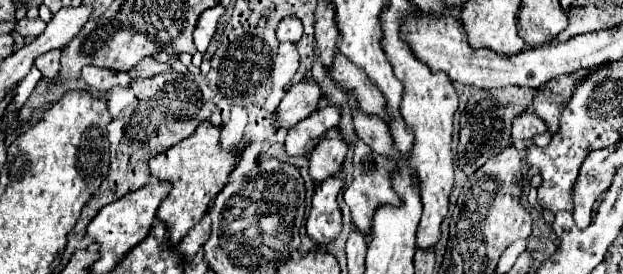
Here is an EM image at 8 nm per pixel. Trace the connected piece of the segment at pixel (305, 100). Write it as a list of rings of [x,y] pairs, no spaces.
[[[298,82],[298,84],[290,86],[276,110],[274,128],[276,130],[290,130],[300,120],[310,116],[318,108],[320,100],[322,100],[322,92],[320,92],[318,84]]]

